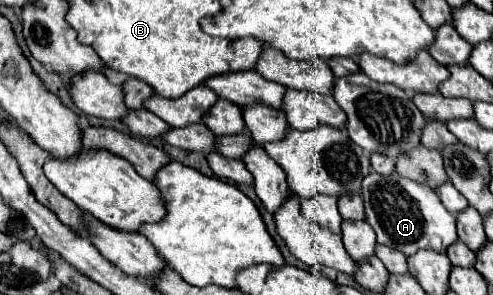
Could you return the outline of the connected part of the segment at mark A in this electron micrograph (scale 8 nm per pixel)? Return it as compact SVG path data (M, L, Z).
M376 173L368 175L364 179L364 195L362 197L364 197L366 221L376 231L378 243L398 249L408 257L420 249L432 249L438 253L446 253L448 247L458 241L454 215L462 213L468 207L468 201L464 199L464 195L460 195L452 187L450 181L438 189L438 195L434 191L430 191L430 187L424 187L410 179L404 179L398 173L390 175L390 177L382 177Z

